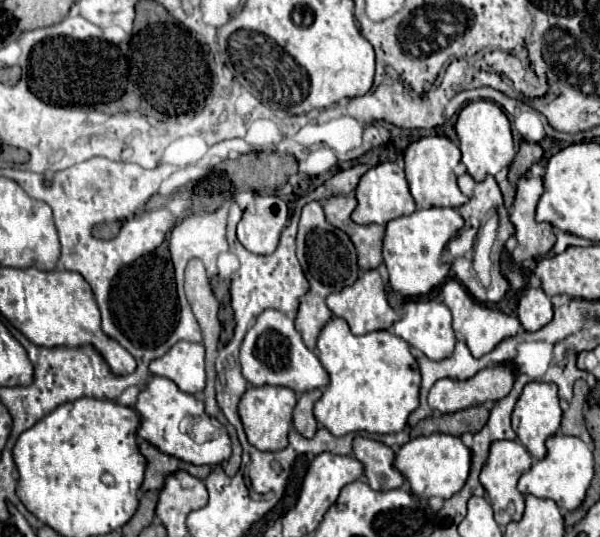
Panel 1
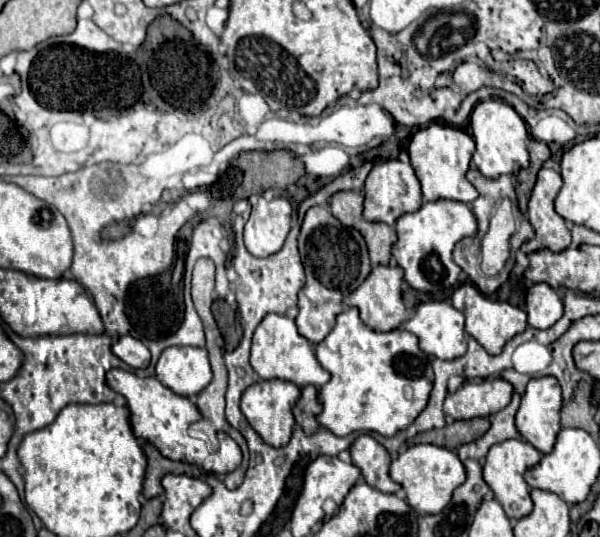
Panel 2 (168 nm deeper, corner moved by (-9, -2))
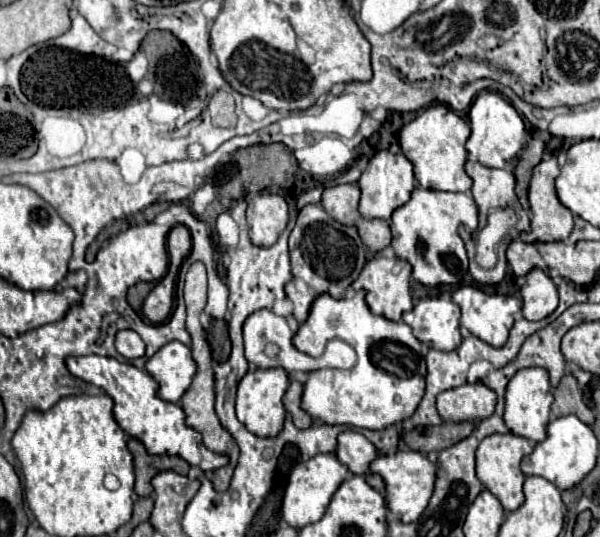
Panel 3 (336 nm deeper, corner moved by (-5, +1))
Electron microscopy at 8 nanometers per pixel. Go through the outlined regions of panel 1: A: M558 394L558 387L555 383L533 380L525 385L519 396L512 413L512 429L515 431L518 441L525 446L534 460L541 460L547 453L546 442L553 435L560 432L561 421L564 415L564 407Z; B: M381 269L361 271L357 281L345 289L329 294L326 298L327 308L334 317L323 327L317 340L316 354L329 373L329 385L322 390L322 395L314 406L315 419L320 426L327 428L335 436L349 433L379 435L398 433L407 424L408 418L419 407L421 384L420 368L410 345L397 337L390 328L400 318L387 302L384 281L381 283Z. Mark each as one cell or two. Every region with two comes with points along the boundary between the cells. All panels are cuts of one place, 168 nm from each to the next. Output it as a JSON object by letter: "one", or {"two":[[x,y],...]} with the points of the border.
{"A":"one","B":{"two":[[334,317],[342,318],[354,334],[364,334],[379,329],[389,330]]}}

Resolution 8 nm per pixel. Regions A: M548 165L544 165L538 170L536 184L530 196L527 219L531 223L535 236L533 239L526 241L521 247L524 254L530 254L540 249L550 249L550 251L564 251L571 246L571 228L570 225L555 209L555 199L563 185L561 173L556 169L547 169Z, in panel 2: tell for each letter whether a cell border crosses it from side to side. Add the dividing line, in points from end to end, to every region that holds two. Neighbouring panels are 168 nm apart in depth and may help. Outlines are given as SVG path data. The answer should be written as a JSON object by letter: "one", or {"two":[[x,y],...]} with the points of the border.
{"A":"one"}

